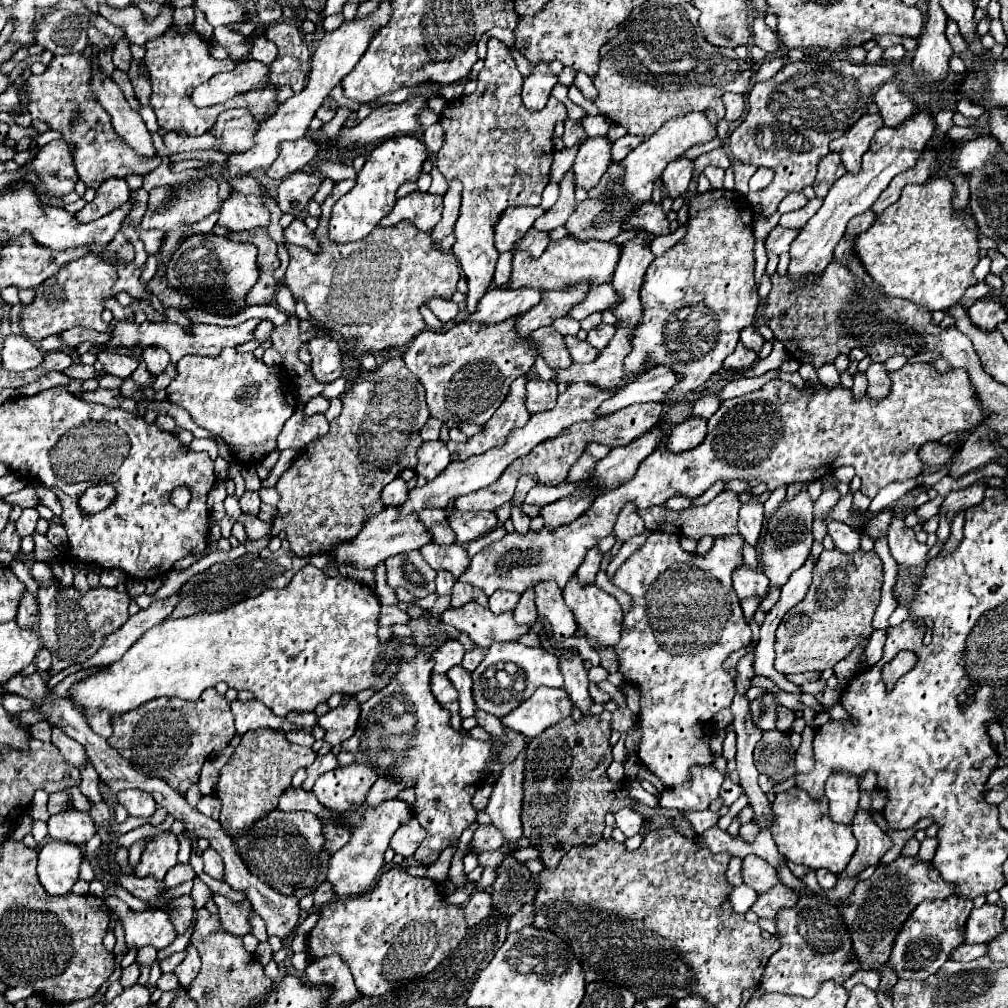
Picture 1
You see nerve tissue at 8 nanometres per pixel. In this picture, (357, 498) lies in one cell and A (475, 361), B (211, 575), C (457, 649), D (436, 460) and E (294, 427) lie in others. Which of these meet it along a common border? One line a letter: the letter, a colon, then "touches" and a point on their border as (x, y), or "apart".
A: touches (420, 383)
B: touches (297, 555)
C: apart
D: touches (417, 455)
E: touches (318, 439)

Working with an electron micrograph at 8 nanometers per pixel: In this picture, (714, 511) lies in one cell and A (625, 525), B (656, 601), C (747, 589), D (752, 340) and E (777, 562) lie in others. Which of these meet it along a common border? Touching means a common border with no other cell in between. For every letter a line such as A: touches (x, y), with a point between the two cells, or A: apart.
A: touches (642, 518)
B: touches (665, 532)
C: apart
D: apart
E: apart

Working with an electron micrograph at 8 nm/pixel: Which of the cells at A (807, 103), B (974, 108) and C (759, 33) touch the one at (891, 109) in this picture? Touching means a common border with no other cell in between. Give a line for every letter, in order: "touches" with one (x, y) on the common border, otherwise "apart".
A: touches (878, 88)
B: apart
C: apart

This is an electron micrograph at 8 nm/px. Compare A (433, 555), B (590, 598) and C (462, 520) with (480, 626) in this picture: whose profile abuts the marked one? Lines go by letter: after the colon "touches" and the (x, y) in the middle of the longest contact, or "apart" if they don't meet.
A: apart
B: apart
C: apart

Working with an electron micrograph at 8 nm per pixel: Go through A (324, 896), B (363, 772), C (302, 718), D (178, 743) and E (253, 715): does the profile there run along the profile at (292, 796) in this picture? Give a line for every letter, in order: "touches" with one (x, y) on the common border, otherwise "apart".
A: apart
B: touches (321, 803)
C: apart
D: apart
E: apart

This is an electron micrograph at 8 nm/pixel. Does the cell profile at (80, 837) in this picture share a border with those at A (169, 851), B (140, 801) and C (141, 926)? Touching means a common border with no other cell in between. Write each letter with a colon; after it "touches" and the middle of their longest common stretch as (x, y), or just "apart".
A: apart
B: apart
C: apart

